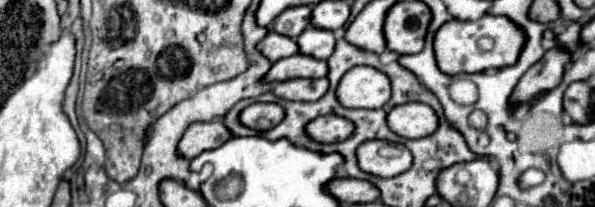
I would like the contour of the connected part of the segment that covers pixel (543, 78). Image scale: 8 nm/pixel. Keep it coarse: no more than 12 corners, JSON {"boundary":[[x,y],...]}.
{"boundary":[[546,50],[518,82],[512,102],[532,102],[562,82],[572,54]]}

